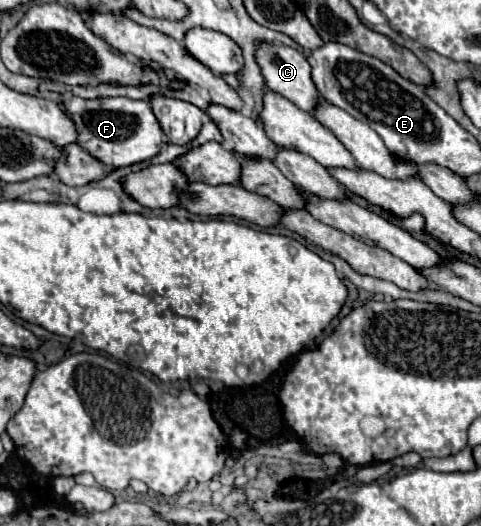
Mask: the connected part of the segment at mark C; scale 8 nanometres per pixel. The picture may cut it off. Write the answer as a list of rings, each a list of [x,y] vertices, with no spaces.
[[[261,42],[259,48],[257,48],[257,62],[263,70],[263,76],[265,76],[265,82],[269,86],[269,90],[281,94],[283,98],[291,100],[295,106],[299,106],[301,110],[305,112],[311,112],[319,106],[319,90],[311,78],[311,66],[307,62],[307,58],[297,52],[295,48],[289,48],[289,46],[277,46],[277,44],[267,44],[267,42]]]

